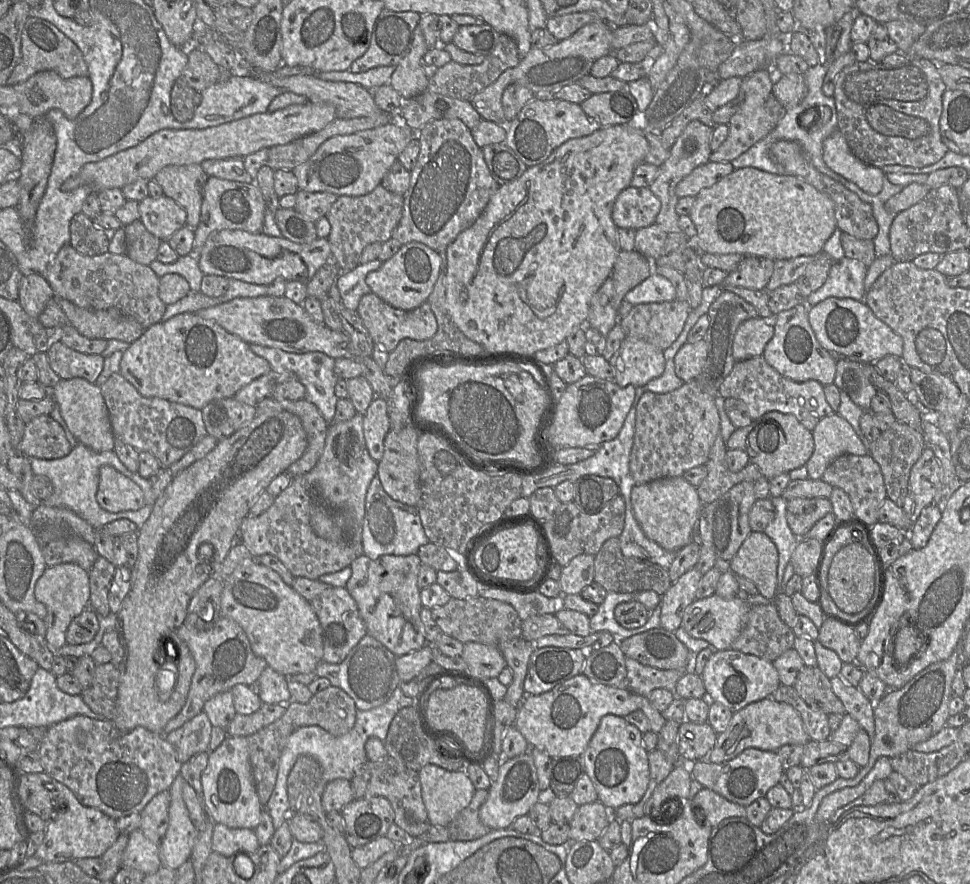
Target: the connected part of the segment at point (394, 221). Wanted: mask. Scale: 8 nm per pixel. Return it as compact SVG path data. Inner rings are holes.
M381 184L366 195L338 196L326 218L331 226L327 237L331 259L341 272L351 271L360 264L361 254L367 245L374 242L383 243L391 238L393 230L402 218L403 206L404 196L388 191Z

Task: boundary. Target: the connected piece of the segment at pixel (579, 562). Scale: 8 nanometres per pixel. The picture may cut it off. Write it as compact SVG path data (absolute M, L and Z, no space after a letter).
M579 554L562 567L558 580L562 595L580 594L594 582L594 559L595 556L591 554Z

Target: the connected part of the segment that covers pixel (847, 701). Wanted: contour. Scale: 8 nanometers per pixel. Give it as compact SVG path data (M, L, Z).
M840 676L831 680L832 690L842 702L846 713L853 717L872 740L875 733L874 705L857 686L847 684Z

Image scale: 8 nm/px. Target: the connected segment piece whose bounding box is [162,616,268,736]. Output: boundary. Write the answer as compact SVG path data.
M222 616L211 629L205 631L183 623L177 630L177 635L188 645L195 661L195 671L186 702L181 711L163 728L164 736L202 712L205 702L218 693L230 691L237 684L254 687L262 671L268 666L263 658L253 653L246 633L231 618Z

